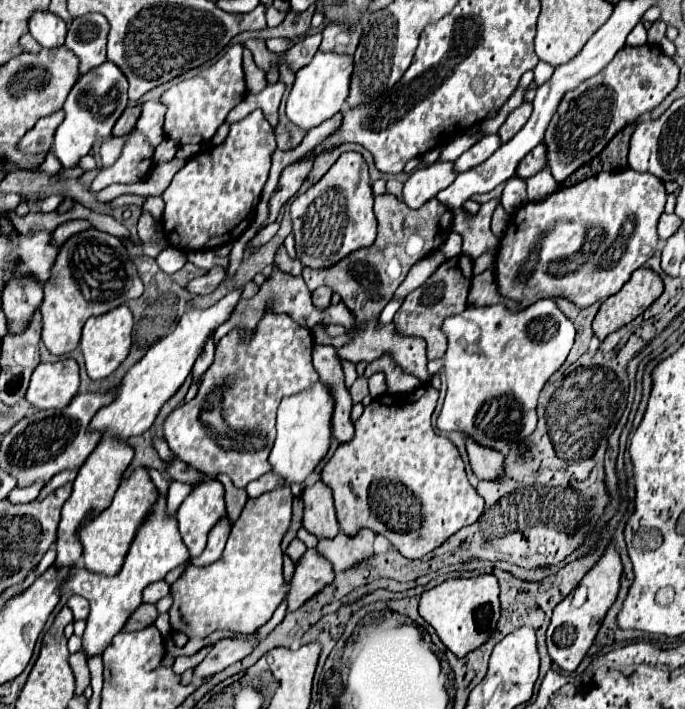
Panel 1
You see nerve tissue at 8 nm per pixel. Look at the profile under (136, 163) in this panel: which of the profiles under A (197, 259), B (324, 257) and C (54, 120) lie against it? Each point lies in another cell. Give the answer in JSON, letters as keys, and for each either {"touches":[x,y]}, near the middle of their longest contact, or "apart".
{"A":"apart","B":"apart","C":"apart"}

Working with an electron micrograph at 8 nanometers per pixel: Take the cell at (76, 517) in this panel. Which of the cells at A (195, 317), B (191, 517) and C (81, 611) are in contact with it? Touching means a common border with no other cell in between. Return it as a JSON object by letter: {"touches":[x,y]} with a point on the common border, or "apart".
{"A":{"touches":[115,438]},"B":"apart","C":"apart"}

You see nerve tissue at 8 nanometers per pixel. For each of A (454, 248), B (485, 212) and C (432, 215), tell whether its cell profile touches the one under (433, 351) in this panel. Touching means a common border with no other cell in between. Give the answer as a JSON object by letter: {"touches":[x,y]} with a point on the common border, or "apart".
{"A":{"touches":[453,256]},"B":{"touches":[467,255]},"C":{"touches":[412,336]}}

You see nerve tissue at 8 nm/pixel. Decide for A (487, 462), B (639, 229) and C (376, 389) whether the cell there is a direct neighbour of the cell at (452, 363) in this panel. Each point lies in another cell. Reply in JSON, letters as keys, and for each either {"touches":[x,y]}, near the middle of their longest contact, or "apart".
{"A":{"touches":[485,446]},"B":{"touches":[537,301]},"C":"apart"}

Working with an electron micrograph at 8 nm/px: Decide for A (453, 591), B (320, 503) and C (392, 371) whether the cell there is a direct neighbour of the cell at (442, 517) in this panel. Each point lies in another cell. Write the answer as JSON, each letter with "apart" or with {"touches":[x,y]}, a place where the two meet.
{"A":"apart","B":{"touches":[333,504]},"C":{"touches":[405,392]}}

